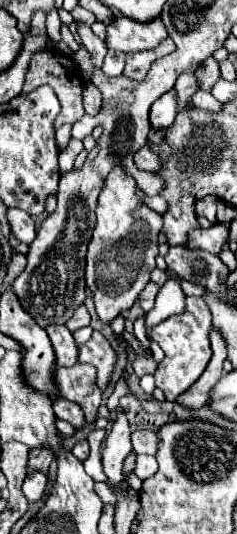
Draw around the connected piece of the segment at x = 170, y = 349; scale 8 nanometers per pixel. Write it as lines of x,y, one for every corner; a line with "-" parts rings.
188,296
186,304
188,304
188,312
184,312
184,316
168,318
146,332
148,340
156,342
164,350
164,360
160,362
154,378
156,378
156,386
166,394
168,402
174,402
180,392
188,390
200,378
200,372
204,372
204,368
212,356
209,340
212,315
209,308
204,302
204,298

